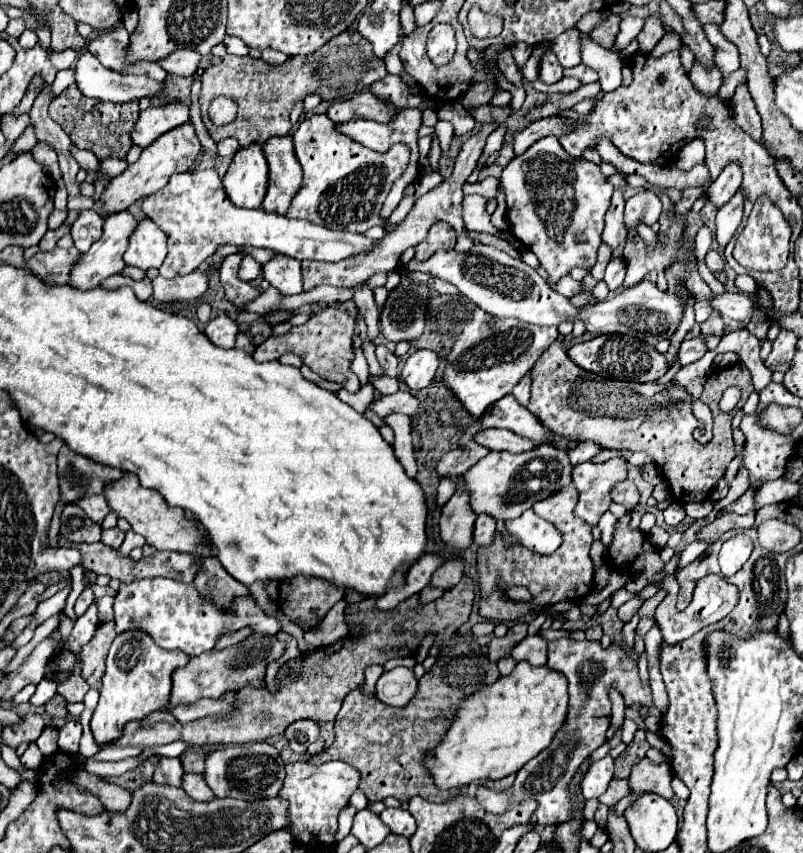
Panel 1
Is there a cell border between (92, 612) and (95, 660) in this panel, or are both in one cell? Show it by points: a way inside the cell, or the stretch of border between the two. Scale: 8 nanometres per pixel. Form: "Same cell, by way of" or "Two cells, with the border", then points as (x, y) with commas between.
Two cells, with the border (76, 656), (83, 650), (85, 645), (87, 645), (87, 643), (89, 643), (89, 641), (91, 641), (91, 639), (95, 636), (97, 627), (100, 624)

